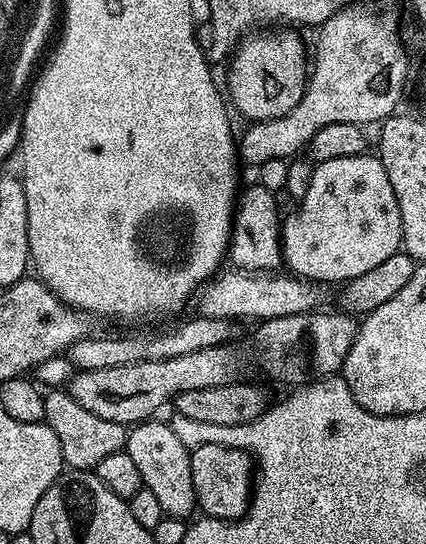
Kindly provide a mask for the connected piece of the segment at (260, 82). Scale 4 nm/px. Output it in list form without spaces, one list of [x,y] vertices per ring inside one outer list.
[[[260,30],[236,45],[227,65],[226,96],[231,107],[245,116],[245,121],[282,118],[304,97],[310,75],[310,52],[304,49],[304,40],[296,32],[299,31]]]

